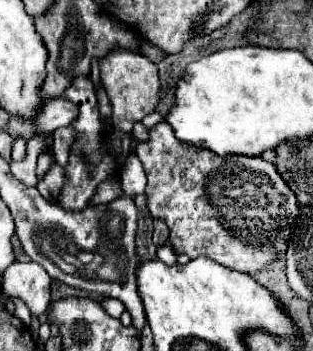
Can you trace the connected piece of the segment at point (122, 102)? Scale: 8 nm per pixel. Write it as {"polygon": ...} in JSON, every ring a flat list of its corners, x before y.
{"polygon":[[112,49,100,61,100,81,114,107,112,123,126,133,132,133,134,123,140,121,142,117,146,117,148,113,152,113,158,105,160,83,158,83,156,65,140,53,134,53,130,49]]}

